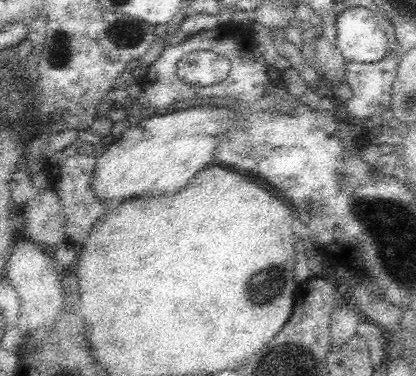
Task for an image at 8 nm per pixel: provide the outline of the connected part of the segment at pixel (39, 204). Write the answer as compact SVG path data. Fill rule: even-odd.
M50 189L40 191L32 201L28 201L23 213L26 218L21 219L22 227L26 229L28 239L31 242L41 245L50 253L54 253L59 246L66 245L68 239L63 229L66 218L56 192L50 191Z

